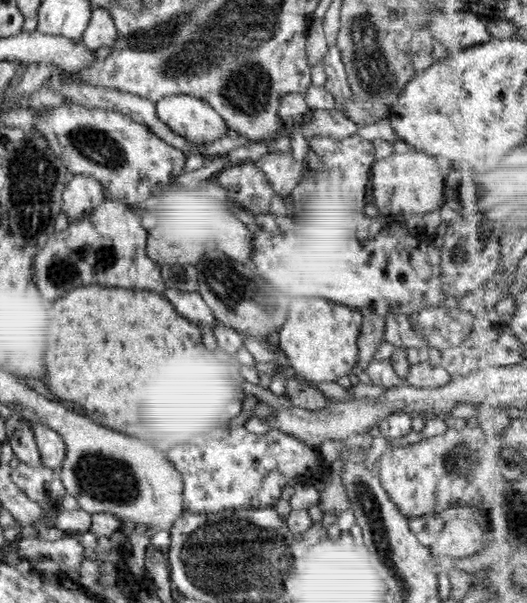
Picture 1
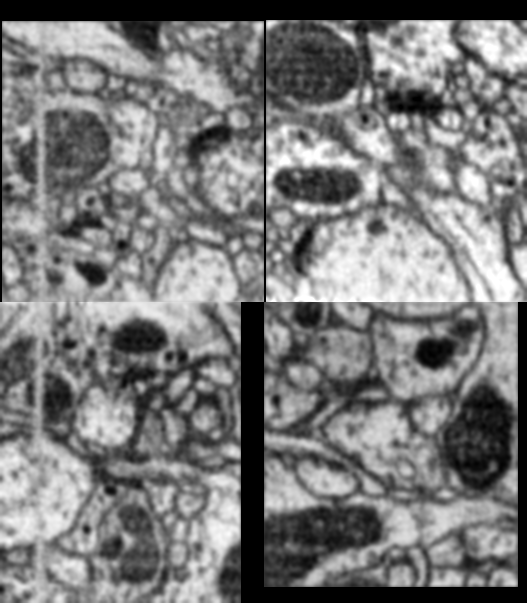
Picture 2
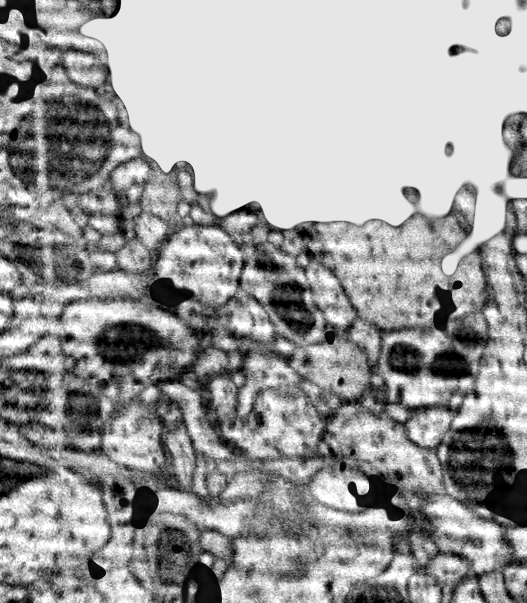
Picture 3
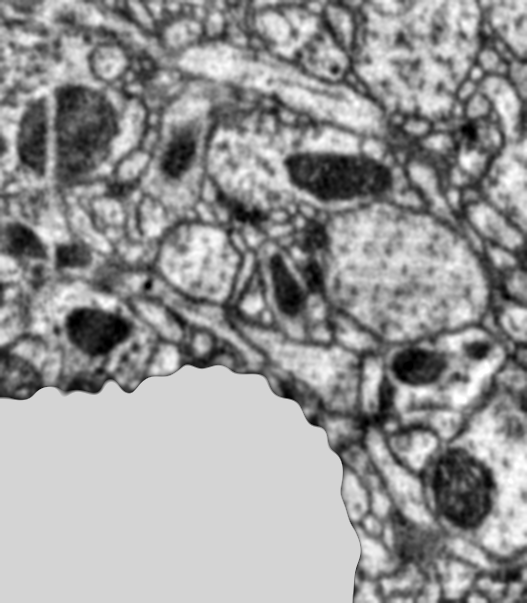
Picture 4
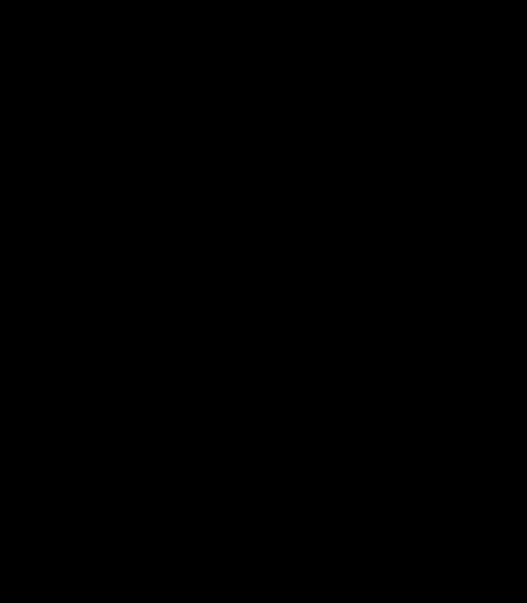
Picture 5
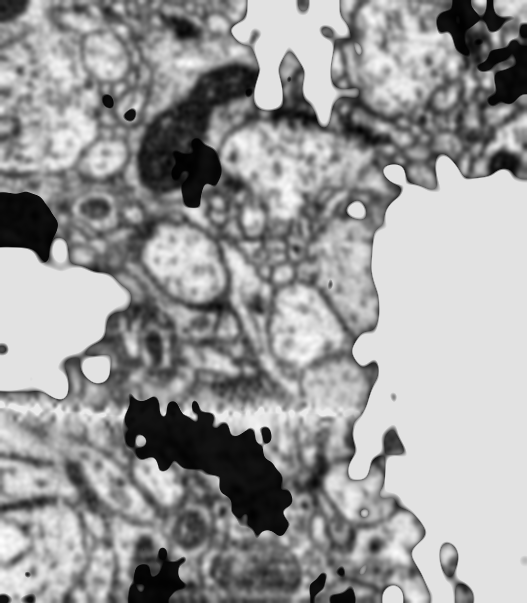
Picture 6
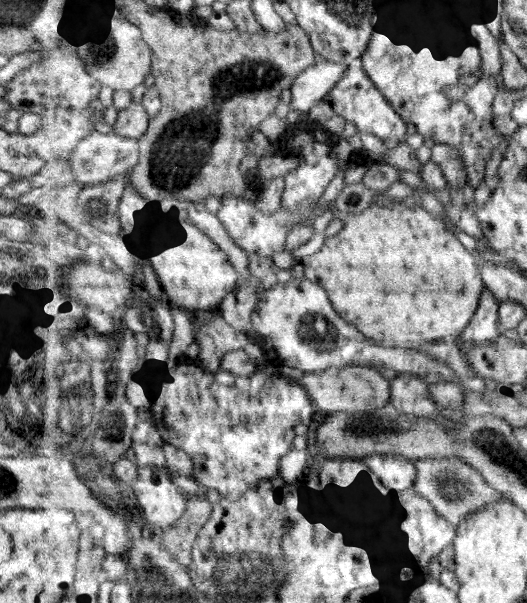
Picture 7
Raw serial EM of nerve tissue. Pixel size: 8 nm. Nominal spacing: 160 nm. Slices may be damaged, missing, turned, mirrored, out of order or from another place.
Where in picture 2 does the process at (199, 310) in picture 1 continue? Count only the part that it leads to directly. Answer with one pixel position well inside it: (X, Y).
(350, 309)

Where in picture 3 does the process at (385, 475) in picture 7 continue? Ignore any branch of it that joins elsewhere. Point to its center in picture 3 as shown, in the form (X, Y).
(428, 428)

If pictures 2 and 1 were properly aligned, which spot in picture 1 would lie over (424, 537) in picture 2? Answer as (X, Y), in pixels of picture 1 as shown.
(82, 65)

